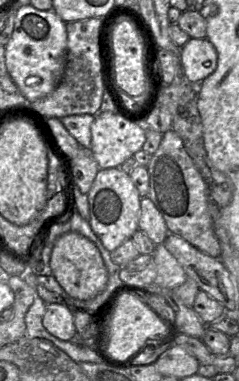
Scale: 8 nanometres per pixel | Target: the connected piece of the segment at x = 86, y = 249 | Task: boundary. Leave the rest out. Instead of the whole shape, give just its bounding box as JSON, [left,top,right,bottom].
[50,232,108,300]

